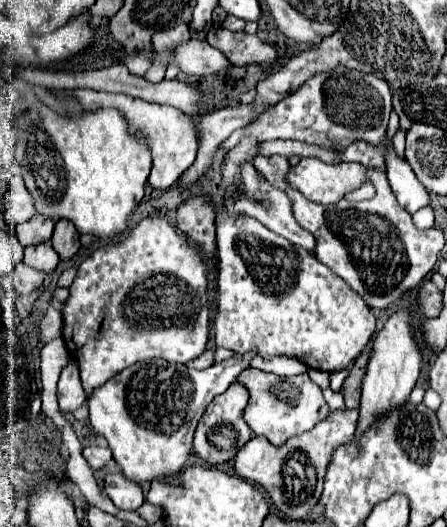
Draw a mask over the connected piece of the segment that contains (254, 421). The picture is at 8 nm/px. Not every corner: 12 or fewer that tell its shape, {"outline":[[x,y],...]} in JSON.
{"outline":[[249,367],[245,420],[271,444],[329,416],[307,374],[281,378]]}

